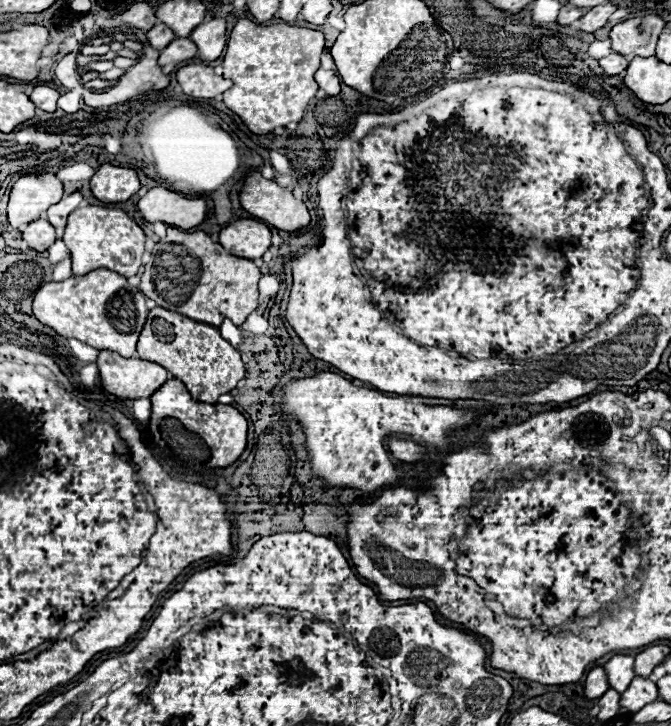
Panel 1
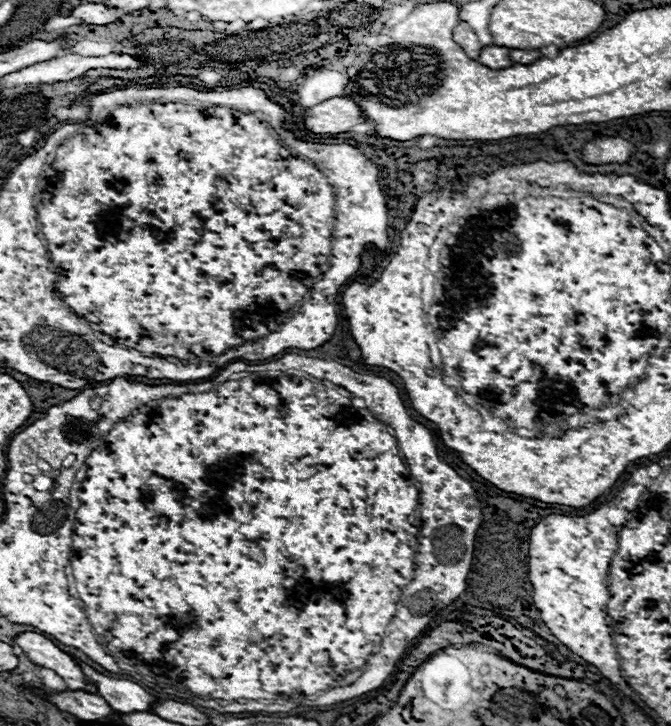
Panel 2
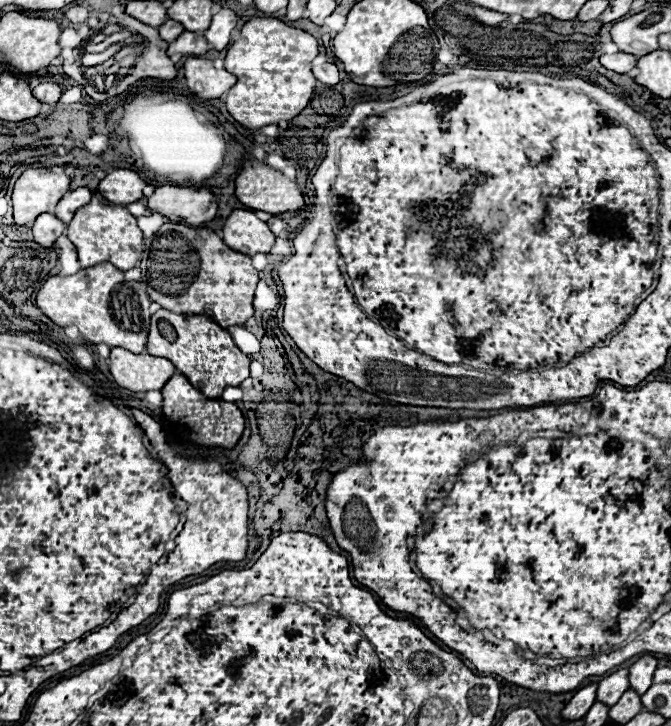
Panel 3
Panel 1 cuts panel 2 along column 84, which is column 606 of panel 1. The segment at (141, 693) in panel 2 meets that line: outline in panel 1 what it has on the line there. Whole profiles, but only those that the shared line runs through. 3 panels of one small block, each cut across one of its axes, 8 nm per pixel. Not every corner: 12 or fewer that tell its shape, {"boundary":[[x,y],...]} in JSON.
{"boundary":[[616,654],[604,664],[608,684],[618,694],[630,686],[634,656]]}

